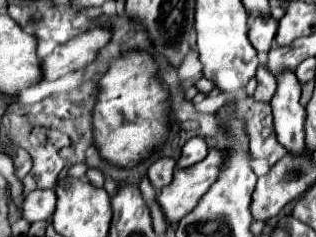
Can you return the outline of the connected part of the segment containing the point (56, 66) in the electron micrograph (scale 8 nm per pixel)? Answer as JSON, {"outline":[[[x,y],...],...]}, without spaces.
{"outline":[[[93,27],[91,31],[57,45],[53,53],[43,59],[43,79],[53,81],[69,71],[87,67],[107,41],[111,41],[111,31],[107,27]]]}

